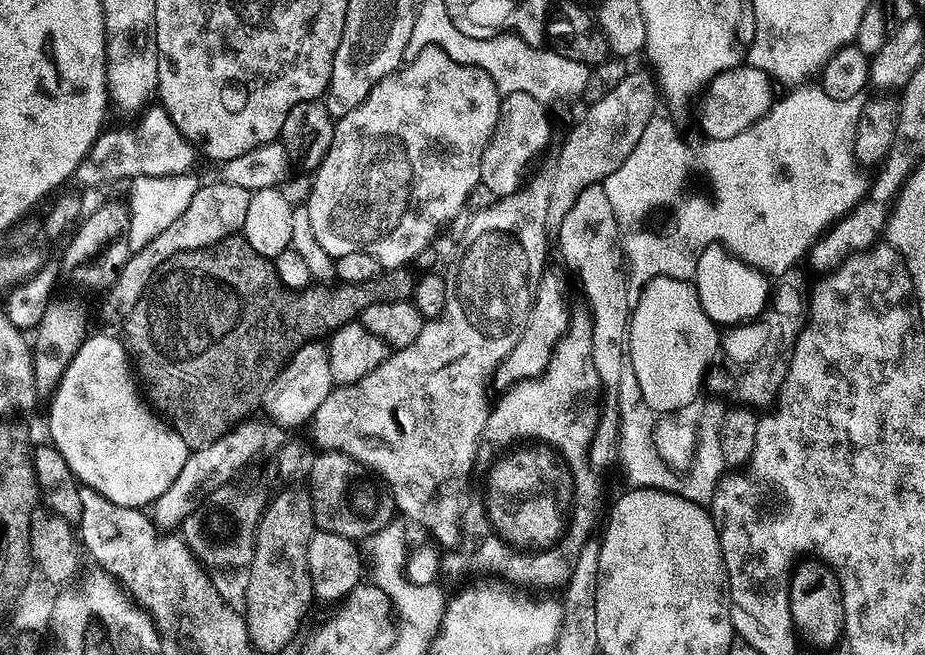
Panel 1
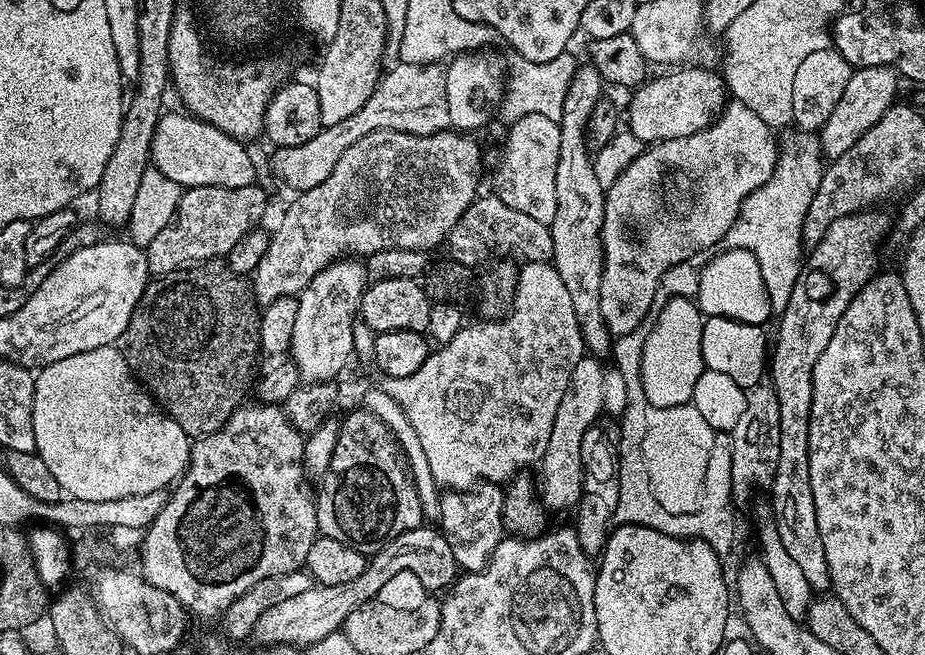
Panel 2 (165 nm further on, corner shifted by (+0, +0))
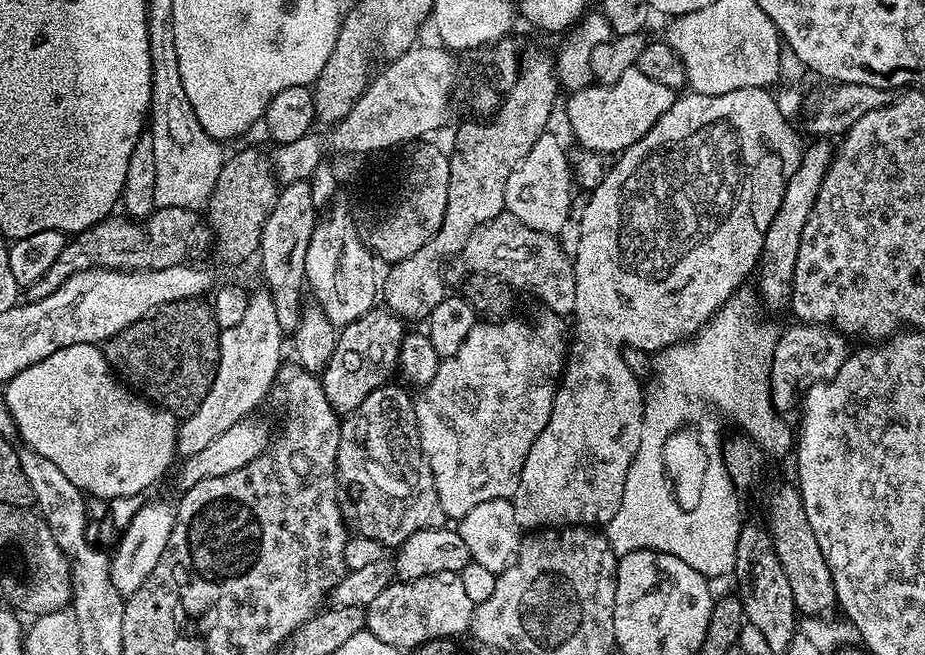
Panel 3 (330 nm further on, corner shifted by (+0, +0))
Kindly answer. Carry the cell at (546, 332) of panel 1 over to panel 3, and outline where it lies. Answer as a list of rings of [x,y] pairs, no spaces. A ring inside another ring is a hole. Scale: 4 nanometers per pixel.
[[[544,310],[541,313],[541,316],[533,324],[528,320],[516,320],[517,318],[501,320],[499,324],[477,322],[470,330],[470,334],[466,334],[466,342],[462,342],[462,346],[458,346],[458,354],[443,357],[433,380],[422,389],[419,393],[420,397],[418,395],[415,397],[416,428],[420,431],[422,450],[425,458],[428,459],[430,470],[434,474],[438,502],[442,502],[442,510],[449,521],[458,522],[463,516],[470,514],[470,510],[474,510],[474,506],[479,506],[482,502],[490,502],[494,498],[507,500],[516,493],[526,454],[530,454],[530,446],[534,446],[534,438],[538,438],[538,434],[542,434],[542,430],[550,418],[556,389],[566,363],[566,324],[561,317],[556,316],[553,312]]]

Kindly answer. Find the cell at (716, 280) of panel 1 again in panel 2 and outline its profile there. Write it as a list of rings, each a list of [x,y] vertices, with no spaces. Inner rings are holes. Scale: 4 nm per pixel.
[[[745,248],[725,249],[700,270],[697,304],[707,316],[722,316],[748,324],[763,325],[772,316],[768,292],[761,277],[758,260]]]

